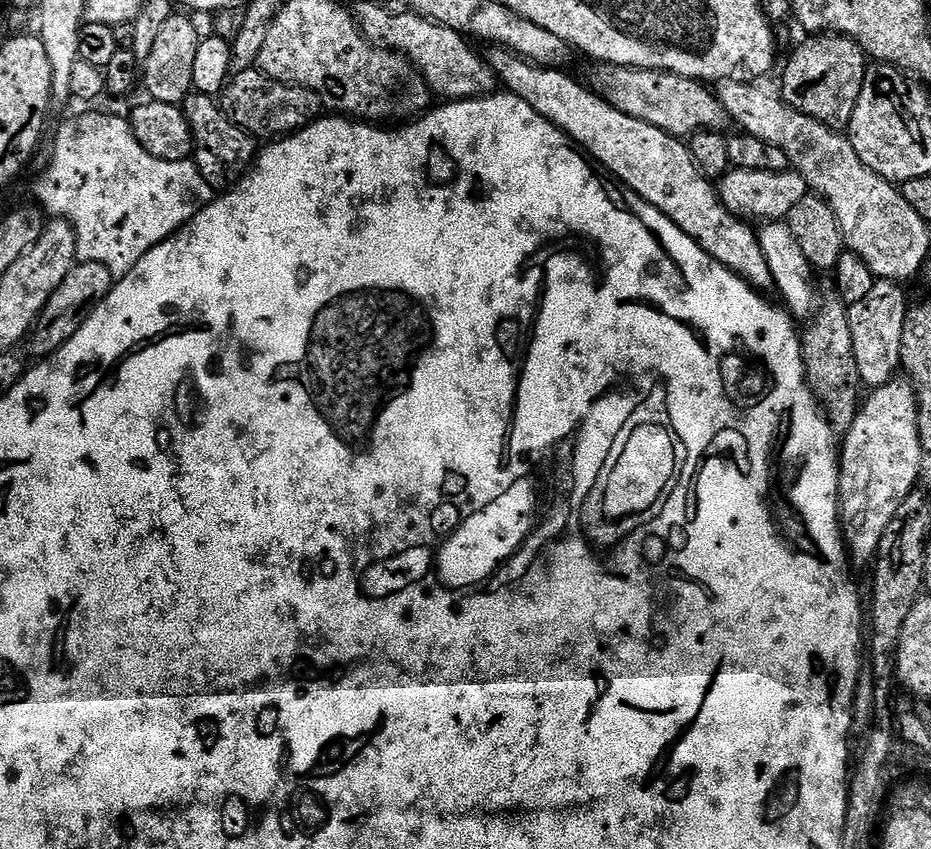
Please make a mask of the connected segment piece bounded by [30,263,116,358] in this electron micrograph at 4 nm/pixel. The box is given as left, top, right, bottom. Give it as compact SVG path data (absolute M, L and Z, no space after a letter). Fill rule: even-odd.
M76 263L62 280L62 285L54 290L37 320L30 336L32 346L40 358L55 355L66 341L77 333L87 320L89 310L112 292L116 274L102 263Z

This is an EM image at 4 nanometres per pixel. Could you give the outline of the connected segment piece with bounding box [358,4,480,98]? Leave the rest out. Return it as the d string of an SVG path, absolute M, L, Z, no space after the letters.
M364 4L358 11L358 23L365 36L377 45L410 54L433 93L441 92L444 98L460 98L465 95L464 76L476 76L480 72L480 60L463 35L443 26L437 26L427 16L411 10L387 12L380 4Z

